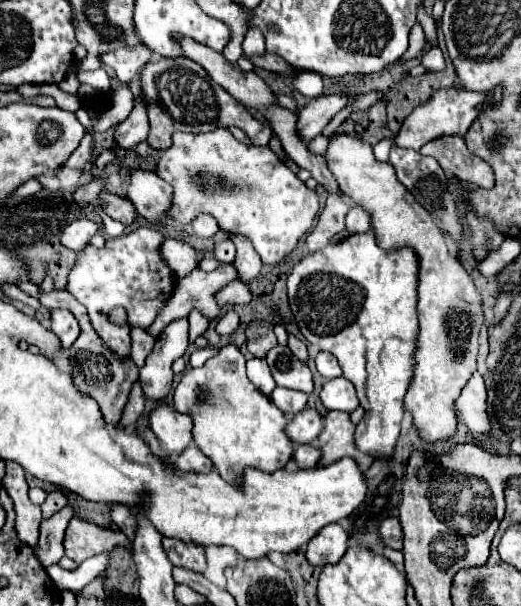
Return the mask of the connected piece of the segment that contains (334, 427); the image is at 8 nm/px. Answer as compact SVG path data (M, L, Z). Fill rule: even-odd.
M329 412L323 420L323 430L315 440L315 446L321 450L321 460L317 462L317 468L323 468L343 456L349 456L357 462L361 472L365 472L375 458L357 452L353 444L353 432L355 424L351 424L347 412Z

